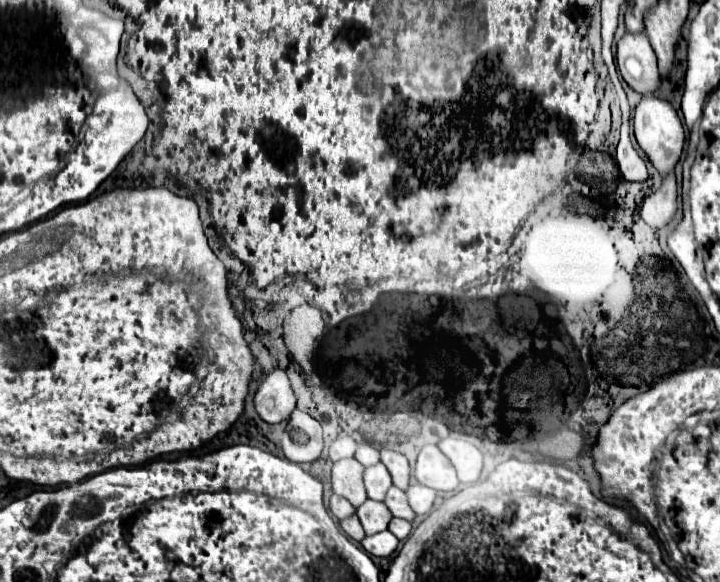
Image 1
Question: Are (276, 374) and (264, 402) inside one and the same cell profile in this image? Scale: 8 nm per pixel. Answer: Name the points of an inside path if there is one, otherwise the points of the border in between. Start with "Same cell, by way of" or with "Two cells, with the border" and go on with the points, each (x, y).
Same cell, by way of (273, 389)

